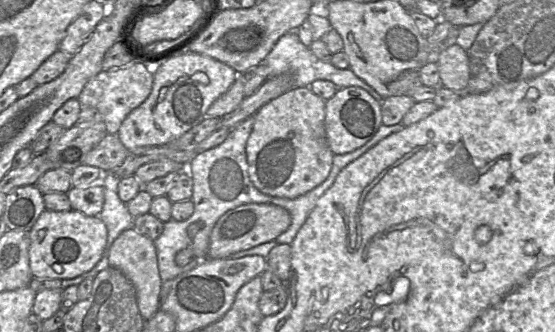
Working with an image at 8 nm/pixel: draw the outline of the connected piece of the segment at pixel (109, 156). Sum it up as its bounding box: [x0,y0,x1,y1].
[83,133,128,172]

